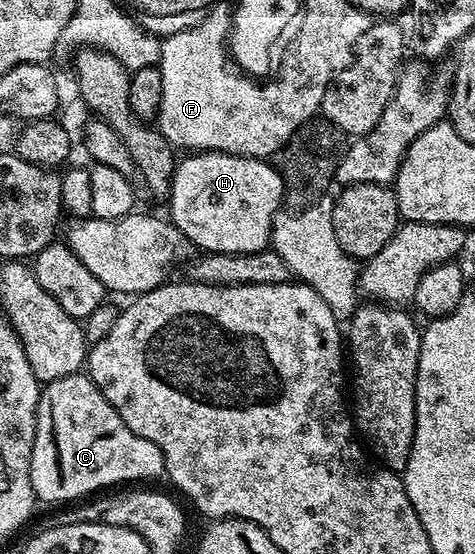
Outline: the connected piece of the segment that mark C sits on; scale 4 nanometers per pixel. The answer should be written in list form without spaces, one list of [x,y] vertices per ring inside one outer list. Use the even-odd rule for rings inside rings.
[[[82,372],[71,373],[56,381],[46,382],[39,395],[35,416],[35,438],[31,456],[31,482],[36,498],[43,501],[75,501],[94,489],[119,485],[122,481],[139,481],[142,477],[163,477],[163,456],[149,439],[141,439],[117,415],[117,411],[101,395],[91,378]]]

